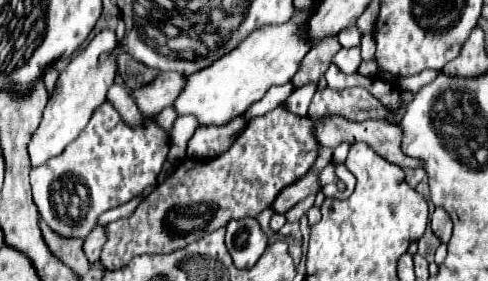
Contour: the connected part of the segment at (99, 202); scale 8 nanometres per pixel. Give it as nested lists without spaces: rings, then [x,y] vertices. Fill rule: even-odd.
[[[106,101],[98,111],[92,115],[90,123],[84,127],[84,131],[58,155],[48,159],[46,163],[34,167],[30,171],[30,185],[32,185],[32,199],[38,207],[38,213],[42,219],[46,219],[48,227],[54,227],[60,235],[66,237],[78,237],[84,239],[90,229],[94,229],[98,215],[104,211],[118,207],[122,203],[128,203],[136,195],[142,193],[144,187],[154,185],[156,177],[166,161],[168,155],[168,135],[162,127],[156,125],[154,119],[144,117],[140,127],[130,127],[122,121],[118,111]],[[66,173],[74,173],[82,181],[82,185],[88,189],[88,209],[80,213],[80,217],[74,223],[66,223],[54,215],[52,209],[52,185],[54,181],[62,179]]]

